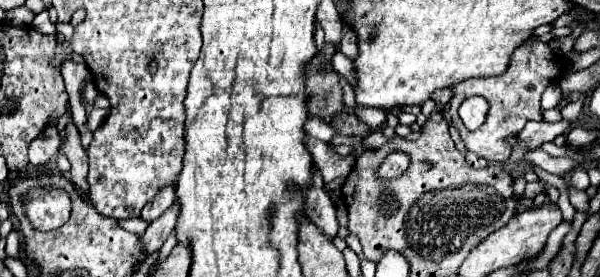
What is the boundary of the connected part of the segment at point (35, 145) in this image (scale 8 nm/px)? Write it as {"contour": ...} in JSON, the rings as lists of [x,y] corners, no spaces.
{"contour":[[[48,125],[44,131],[36,137],[36,141],[30,143],[28,155],[32,165],[48,165],[62,147],[62,135],[58,131],[58,125]]]}

